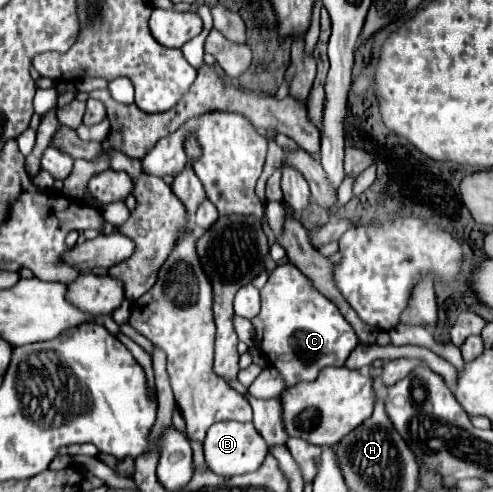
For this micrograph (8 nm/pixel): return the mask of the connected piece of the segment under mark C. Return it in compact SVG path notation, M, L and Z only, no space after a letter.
M293 263L277 265L271 271L267 285L261 289L261 311L253 319L253 327L255 345L279 369L287 387L299 381L315 381L323 367L343 367L359 343L335 303L315 291L313 283Z

